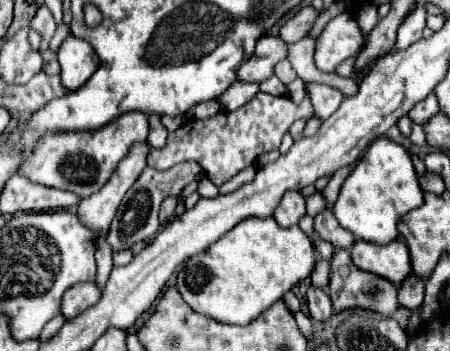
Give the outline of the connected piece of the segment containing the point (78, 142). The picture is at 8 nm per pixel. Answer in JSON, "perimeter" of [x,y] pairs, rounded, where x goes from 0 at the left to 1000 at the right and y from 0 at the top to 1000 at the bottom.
{"perimeter":[[[273,325],[260,348],[233,359],[233,370],[216,370],[216,382],[118,382],[100,387],[73,450],[47,473],[42,496],[60,501],[73,519],[91,519],[100,530],[136,536],[167,547],[171,558],[189,564],[216,547],[260,479],[260,467],[287,439],[296,410],[327,405],[331,382],[331,342],[322,325]]]}

